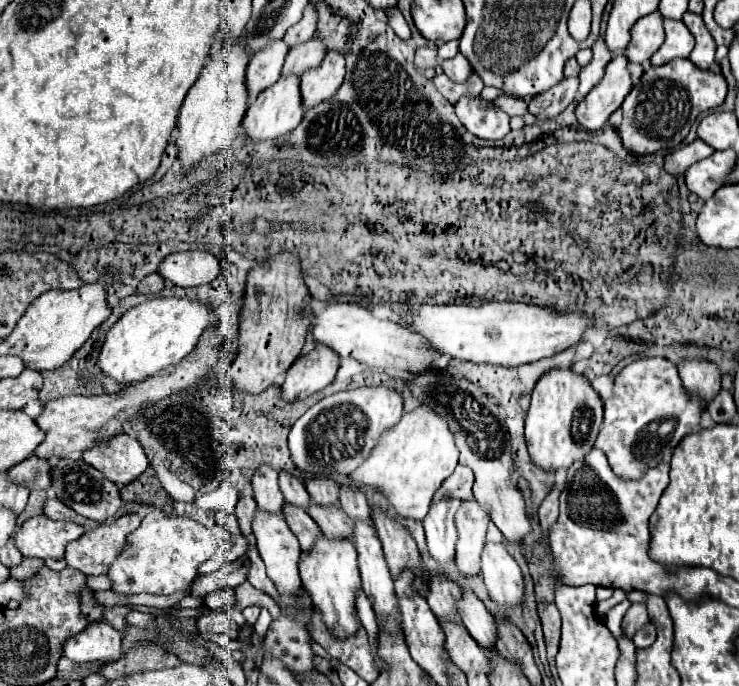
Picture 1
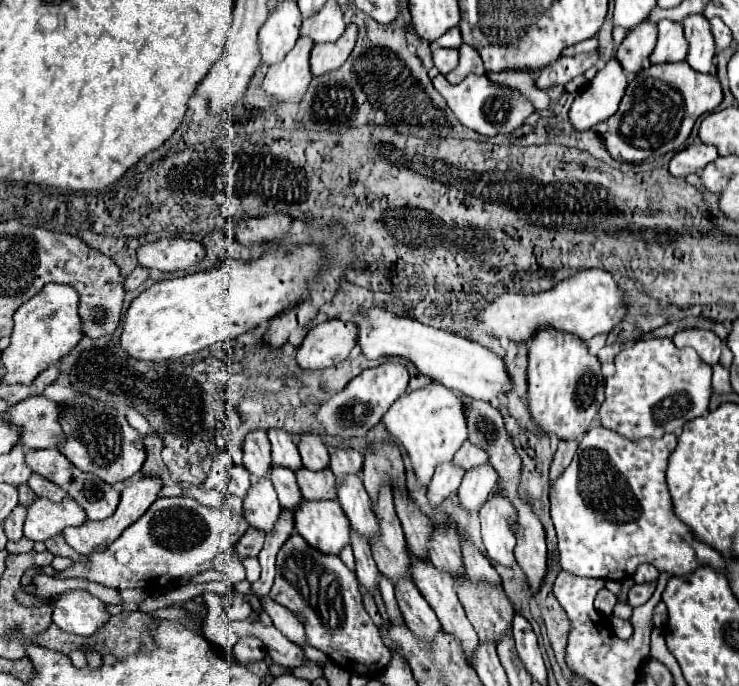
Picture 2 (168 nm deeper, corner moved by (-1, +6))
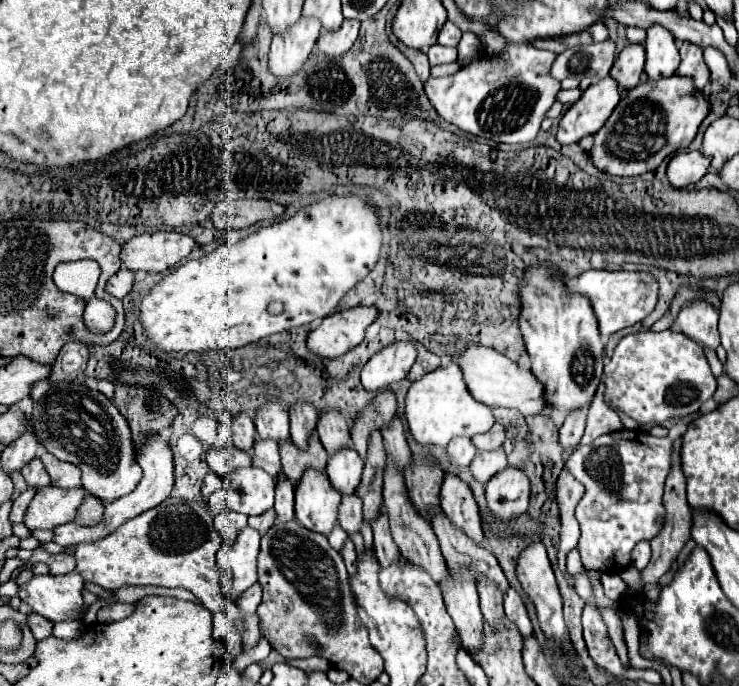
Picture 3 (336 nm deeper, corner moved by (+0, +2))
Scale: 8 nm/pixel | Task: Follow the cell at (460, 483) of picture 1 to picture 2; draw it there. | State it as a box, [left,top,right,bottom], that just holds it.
[453,442,487,472]

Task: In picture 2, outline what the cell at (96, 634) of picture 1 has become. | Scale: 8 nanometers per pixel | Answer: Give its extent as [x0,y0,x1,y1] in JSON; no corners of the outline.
[53,590,111,638]

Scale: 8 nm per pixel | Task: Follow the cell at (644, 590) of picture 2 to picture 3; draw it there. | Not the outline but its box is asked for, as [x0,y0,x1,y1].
[642,438,692,582]

